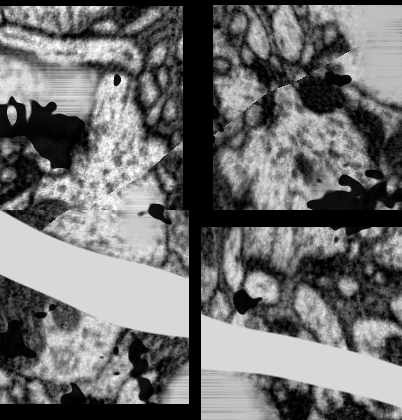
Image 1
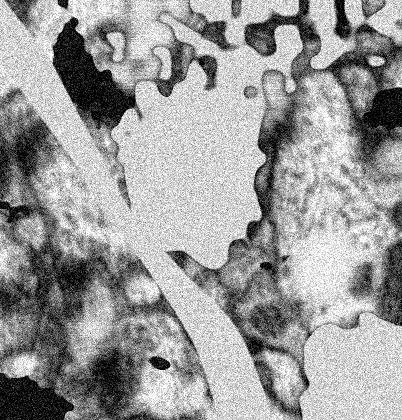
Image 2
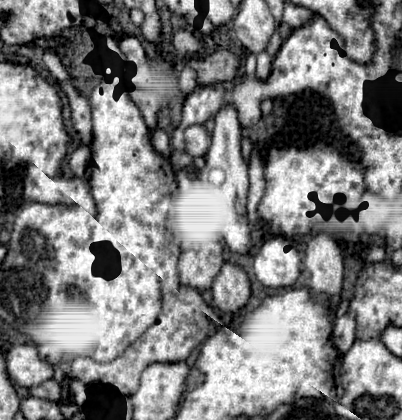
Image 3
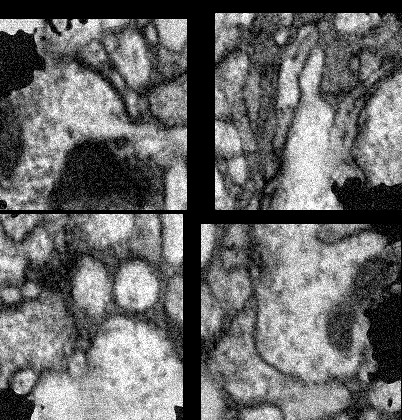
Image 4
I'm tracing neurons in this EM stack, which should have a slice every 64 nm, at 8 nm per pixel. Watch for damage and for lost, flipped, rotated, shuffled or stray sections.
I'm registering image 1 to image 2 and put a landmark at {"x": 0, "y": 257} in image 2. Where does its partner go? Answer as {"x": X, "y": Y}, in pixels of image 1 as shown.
{"x": 401, "y": 240}

